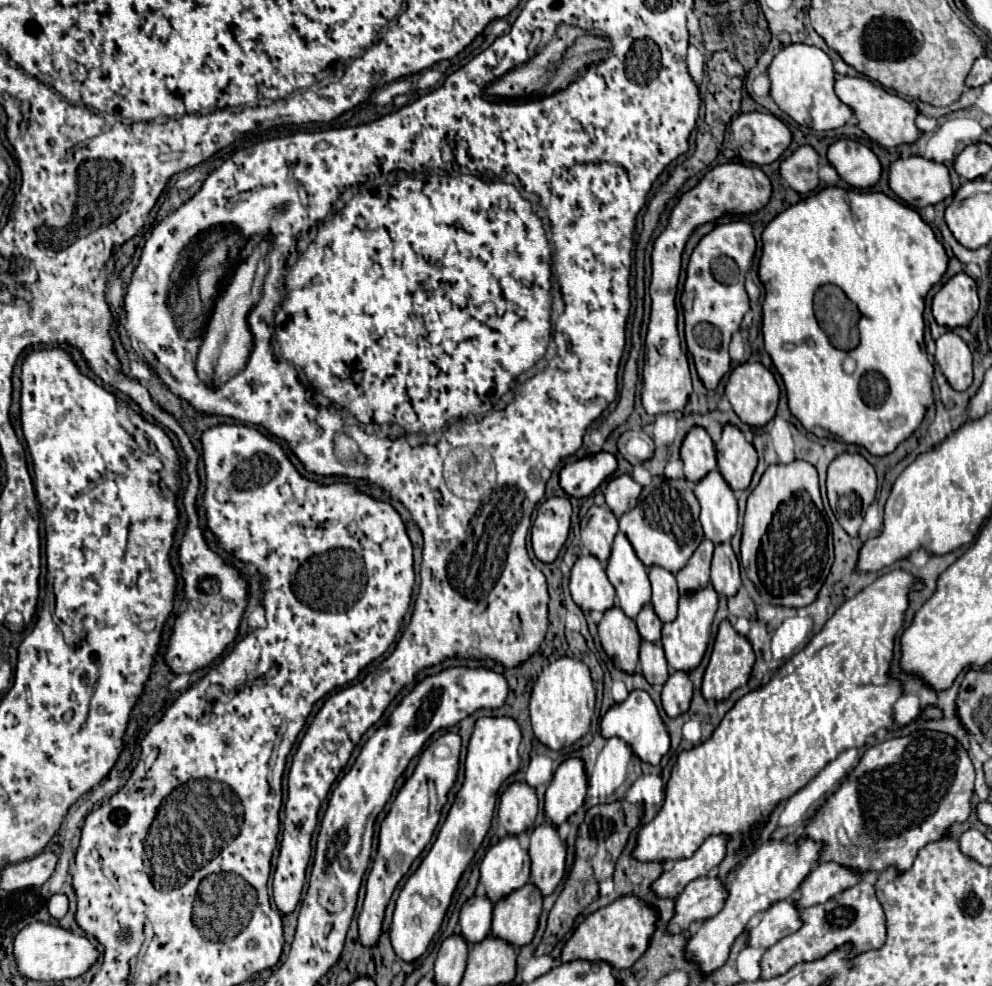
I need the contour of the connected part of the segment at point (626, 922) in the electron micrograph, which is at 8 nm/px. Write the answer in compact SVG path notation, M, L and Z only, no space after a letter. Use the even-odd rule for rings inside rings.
M620 897L612 905L606 905L592 915L588 915L572 933L572 937L566 941L560 961L604 961L612 969L628 969L636 963L636 959L646 951L648 939L654 933L654 921L656 911L648 909L646 905L640 905L636 897Z

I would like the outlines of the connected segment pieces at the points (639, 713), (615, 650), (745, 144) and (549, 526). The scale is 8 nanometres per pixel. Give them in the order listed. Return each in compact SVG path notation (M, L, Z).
M634 689L634 691L630 691L626 701L614 703L606 711L606 715L602 717L600 729L602 729L602 737L620 737L620 739L624 739L630 745L630 749L642 761L652 763L652 765L658 765L662 755L666 755L668 749L670 749L670 737L668 737L668 731L664 727L664 721L660 719L658 707L644 689Z
M614 605L604 611L602 621L598 623L598 635L614 665L626 673L634 673L642 641L634 619L630 619L618 605Z
M740 113L732 119L730 131L744 161L766 165L776 161L790 145L790 129L772 113Z
M550 497L538 507L532 525L532 549L544 563L552 563L568 539L572 507L568 497Z

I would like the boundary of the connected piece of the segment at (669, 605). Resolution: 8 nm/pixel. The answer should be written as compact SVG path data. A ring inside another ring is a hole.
M648 567L648 577L652 583L652 607L656 609L660 621L674 621L678 609L678 587L676 577L664 567Z

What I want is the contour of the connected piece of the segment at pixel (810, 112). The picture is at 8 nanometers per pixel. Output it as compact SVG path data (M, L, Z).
M792 43L784 47L772 59L768 67L768 77L772 81L770 97L784 113L788 113L800 125L806 125L816 131L828 131L846 125L854 117L852 109L836 97L832 61L818 47L804 45L804 43Z

